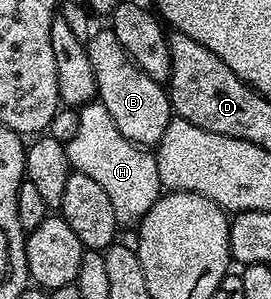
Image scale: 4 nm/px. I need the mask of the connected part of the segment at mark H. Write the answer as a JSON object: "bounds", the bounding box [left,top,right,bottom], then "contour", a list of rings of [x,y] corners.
{"bounds":[67,100,162,227],"contour":[[[99,100],[83,105],[78,112],[80,125],[75,138],[67,141],[71,169],[95,179],[111,199],[119,227],[133,227],[162,194],[162,183],[155,155],[127,139],[116,127],[112,116]]]}

